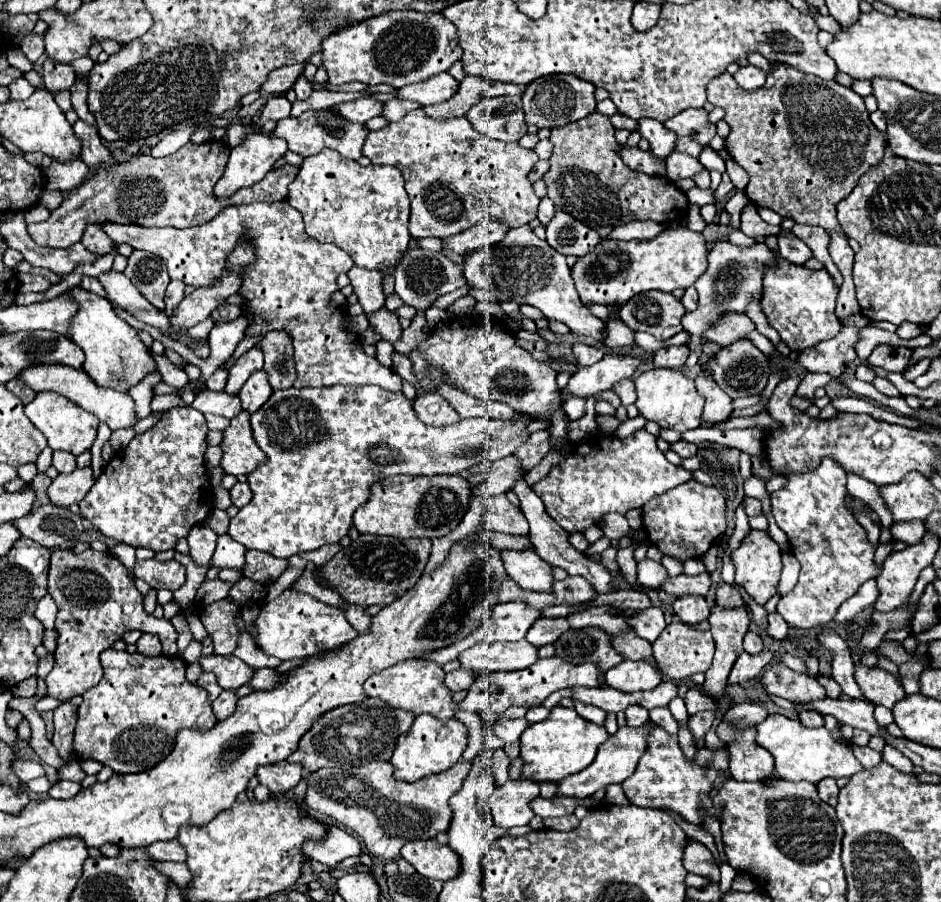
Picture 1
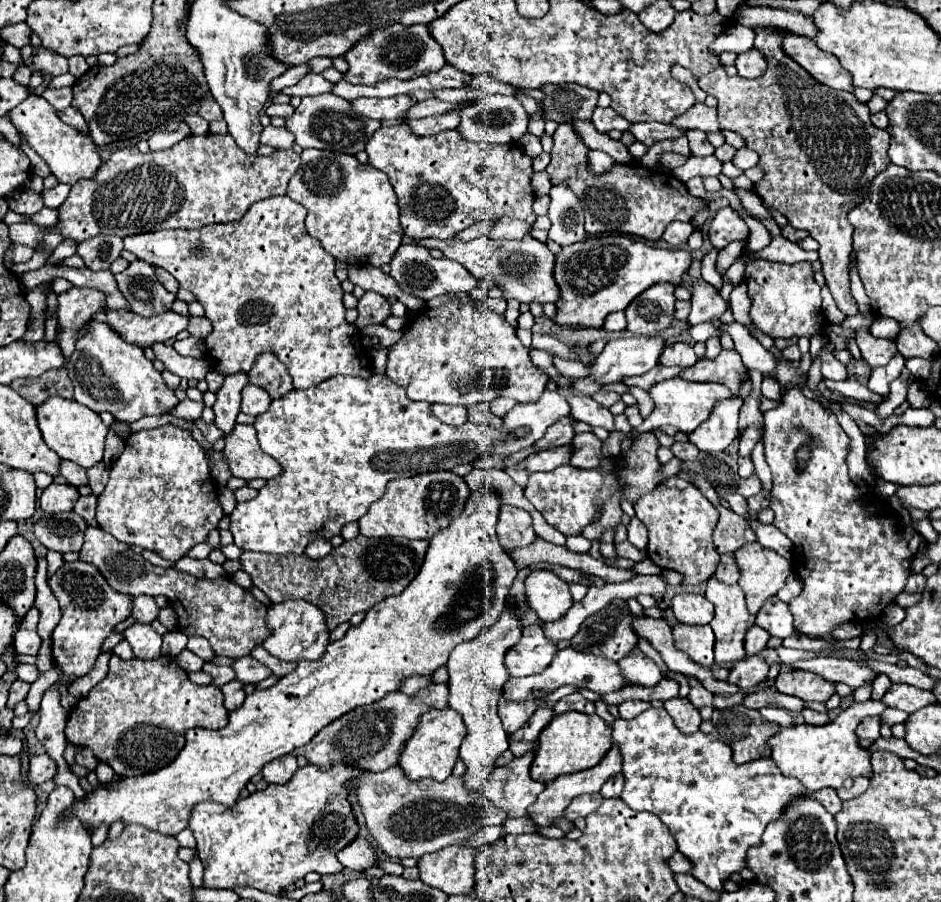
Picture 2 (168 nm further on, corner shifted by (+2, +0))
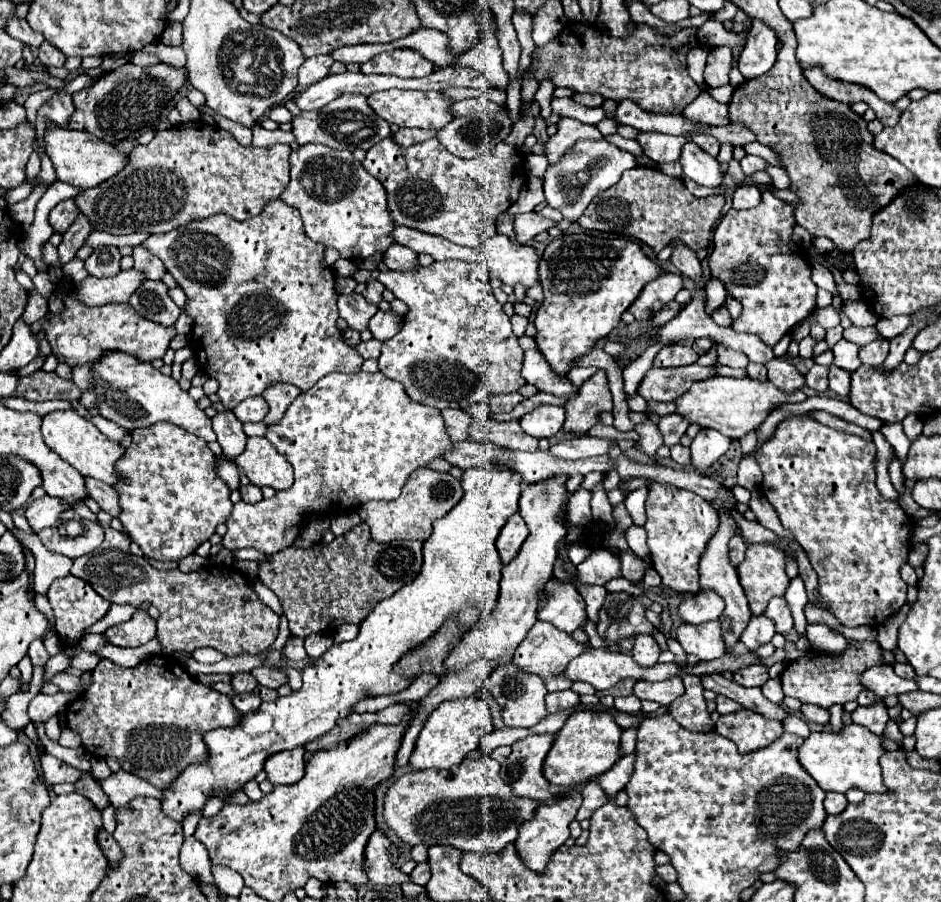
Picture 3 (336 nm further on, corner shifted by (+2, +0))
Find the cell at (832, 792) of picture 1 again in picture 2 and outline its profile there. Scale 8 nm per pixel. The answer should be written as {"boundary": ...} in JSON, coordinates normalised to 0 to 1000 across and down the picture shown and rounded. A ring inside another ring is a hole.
{"boundary":[[[874,874],[874,876],[869,876],[869,878],[865,880],[865,885],[867,885],[882,902],[891,902],[893,896],[895,896],[895,887],[891,885],[888,876],[884,876],[884,874]]]}

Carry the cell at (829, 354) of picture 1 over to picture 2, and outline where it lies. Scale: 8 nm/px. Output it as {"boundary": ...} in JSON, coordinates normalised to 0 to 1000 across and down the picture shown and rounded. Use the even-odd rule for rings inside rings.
{"boundary":[[[884,390],[874,392],[874,417],[882,419],[882,421],[899,421],[901,419],[901,410],[897,404],[893,404]]]}

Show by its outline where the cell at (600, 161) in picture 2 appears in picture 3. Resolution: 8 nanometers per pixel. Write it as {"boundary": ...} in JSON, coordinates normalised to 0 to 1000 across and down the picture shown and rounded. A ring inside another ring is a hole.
{"boundary":[[[616,155],[597,173],[593,182],[582,184],[578,193],[580,224],[584,231],[595,233],[601,244],[612,246],[635,213],[652,206],[663,193],[663,188],[670,188],[674,184],[678,184],[676,173],[650,162],[644,155]]]}

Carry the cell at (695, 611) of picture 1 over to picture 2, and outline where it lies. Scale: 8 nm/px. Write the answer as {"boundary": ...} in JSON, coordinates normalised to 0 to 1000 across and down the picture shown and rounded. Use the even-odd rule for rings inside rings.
{"boundary":[[[721,659],[714,663],[714,678],[725,692],[755,692],[759,672],[744,659]]]}

